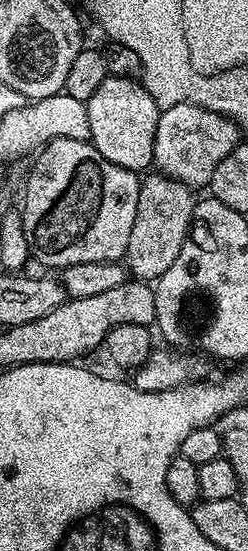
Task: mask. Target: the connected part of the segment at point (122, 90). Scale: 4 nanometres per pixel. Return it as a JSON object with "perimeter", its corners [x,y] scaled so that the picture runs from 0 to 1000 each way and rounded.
{"perimeter":[[[431,136],[403,162],[387,162],[387,169],[371,169],[371,176],[347,185],[347,196],[359,258],[375,260],[383,270],[419,285],[435,285],[452,299],[573,314],[593,309],[589,301],[601,305],[617,298],[645,198],[560,145]]]}

